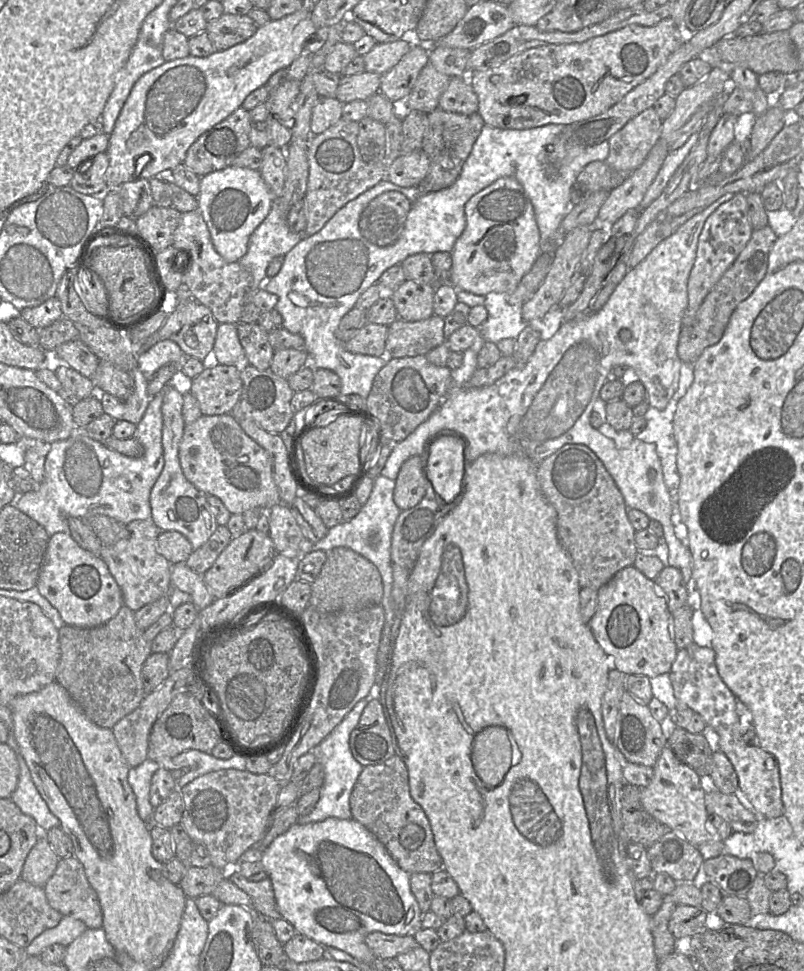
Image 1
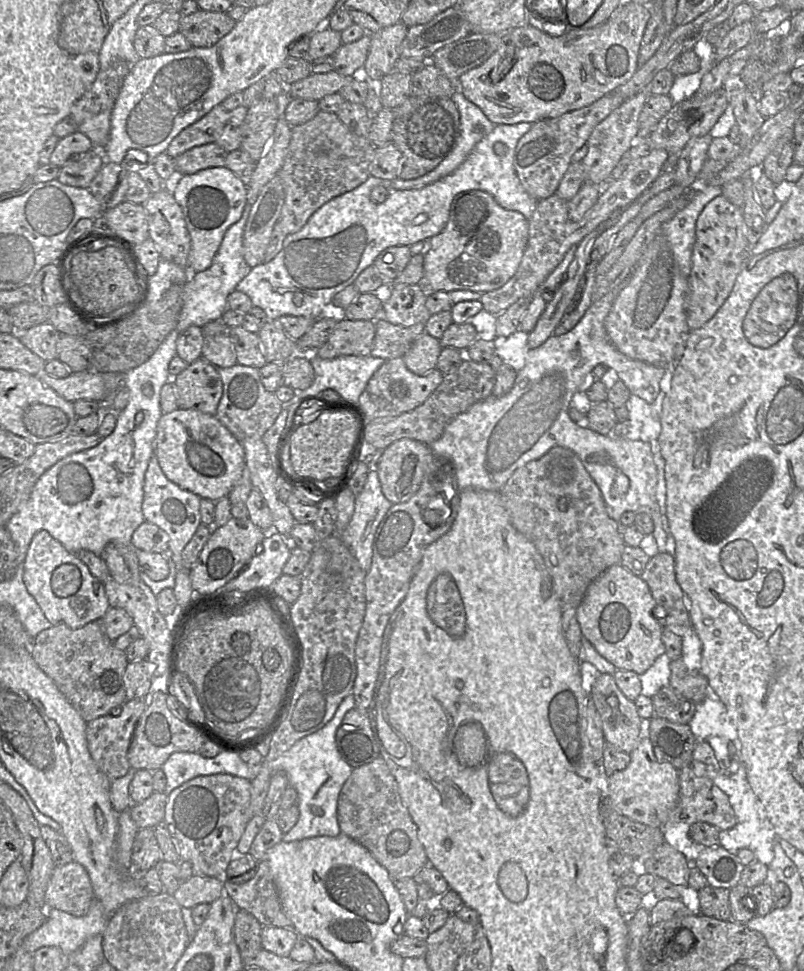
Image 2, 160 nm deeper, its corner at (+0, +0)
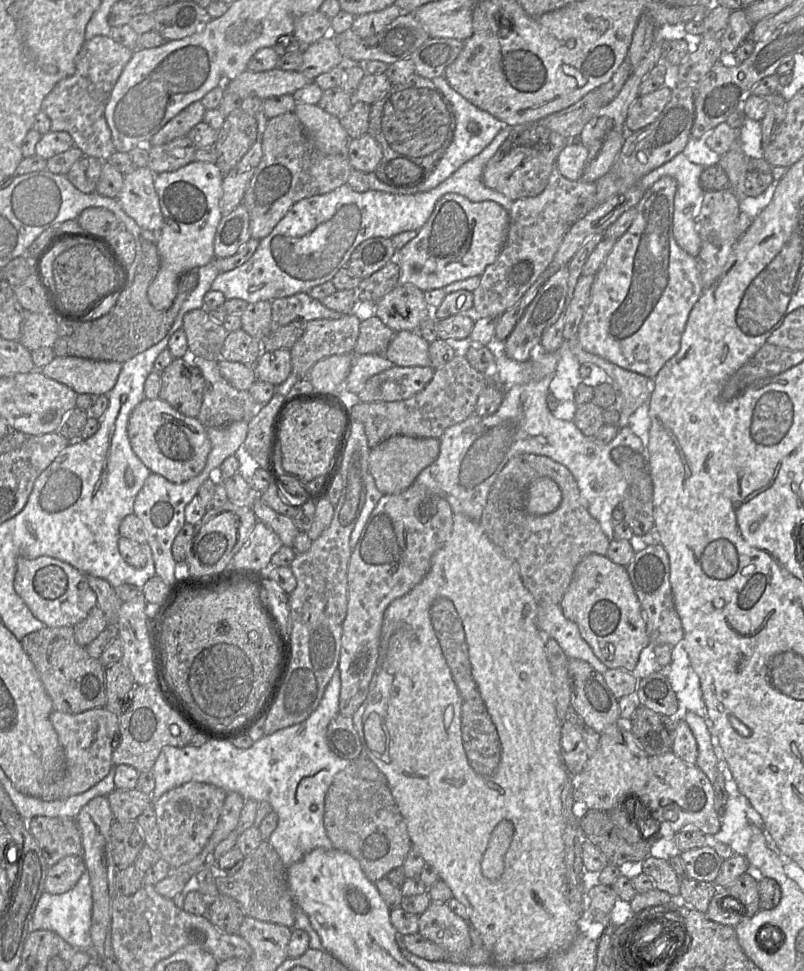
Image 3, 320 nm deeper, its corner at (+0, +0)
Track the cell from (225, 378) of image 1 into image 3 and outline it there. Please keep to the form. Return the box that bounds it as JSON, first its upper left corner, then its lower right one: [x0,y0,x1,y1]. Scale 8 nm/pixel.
[158,351,206,418]

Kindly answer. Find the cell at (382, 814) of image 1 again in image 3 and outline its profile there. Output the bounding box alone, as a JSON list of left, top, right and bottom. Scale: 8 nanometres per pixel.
[323,763,412,883]

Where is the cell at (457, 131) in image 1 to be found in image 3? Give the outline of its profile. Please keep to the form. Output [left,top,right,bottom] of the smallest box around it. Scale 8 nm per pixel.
[368,73,455,186]

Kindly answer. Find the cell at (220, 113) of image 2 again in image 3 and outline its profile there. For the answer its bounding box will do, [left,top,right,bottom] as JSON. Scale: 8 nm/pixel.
[150,101,205,145]

